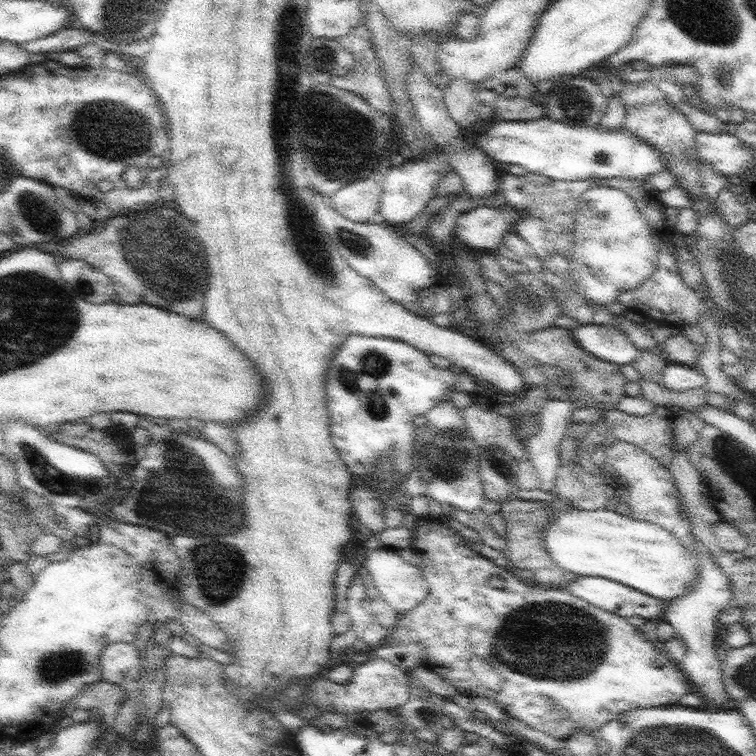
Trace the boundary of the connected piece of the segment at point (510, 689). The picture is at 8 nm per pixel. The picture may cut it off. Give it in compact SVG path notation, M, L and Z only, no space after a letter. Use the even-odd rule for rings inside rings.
M431 516L419 518L415 529L412 531L414 531L414 544L410 547L422 558L422 572L428 581L430 590L428 596L414 610L399 616L398 624L394 628L394 631L392 631L389 639L386 640L386 644L396 646L399 644L420 643L420 647L426 653L426 656L424 656L424 665L454 685L457 692L460 691L460 694L466 696L482 695L494 698L494 700L500 700L510 717L523 720L532 726L532 728L546 732L546 734L550 734L550 736L554 736L558 740L566 740L570 734L574 734L578 730L586 730L586 732L590 732L590 734L594 734L598 738L598 736L601 736L602 727L607 722L613 721L624 713L629 713L631 710L674 704L682 696L695 691L694 683L690 683L690 679L682 671L681 661L675 661L669 653L660 653L656 649L654 642L647 640L644 632L640 628L634 628L626 618L622 618L618 614L610 614L610 612L606 612L604 609L600 610L597 606L577 596L572 596L568 590L546 590L546 588L540 588L540 586L528 586L522 578L518 578L518 576L512 573L512 568L496 566L492 560L488 560L488 558L485 558L480 553L474 552L475 549L472 544L467 542L458 533L444 526L439 518L432 518ZM492 576L498 576L504 582L504 586L502 588L492 588L490 586L490 578ZM474 655L488 660L494 668L500 671L500 674L504 677L504 684L500 692L494 692L479 682L470 666L470 659ZM558 709L566 709L566 713L568 713L566 721L558 718Z

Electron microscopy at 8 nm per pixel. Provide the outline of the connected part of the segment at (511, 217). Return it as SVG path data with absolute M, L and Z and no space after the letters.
M505 203L504 208L476 205L472 210L458 217L453 234L468 248L492 252L505 240L507 233L514 231L518 220L520 220L520 211L508 203Z

